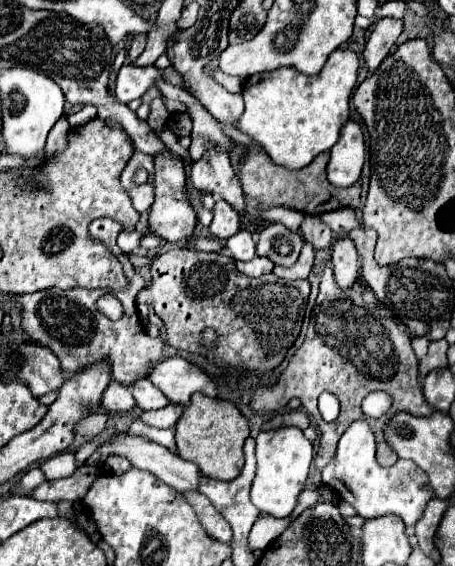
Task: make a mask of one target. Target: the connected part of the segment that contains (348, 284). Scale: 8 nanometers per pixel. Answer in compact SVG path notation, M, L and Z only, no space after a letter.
M341 239L333 245L333 273L335 273L335 281L341 289L351 289L357 283L357 275L361 269L359 263L359 255L357 249L353 245L351 239Z

